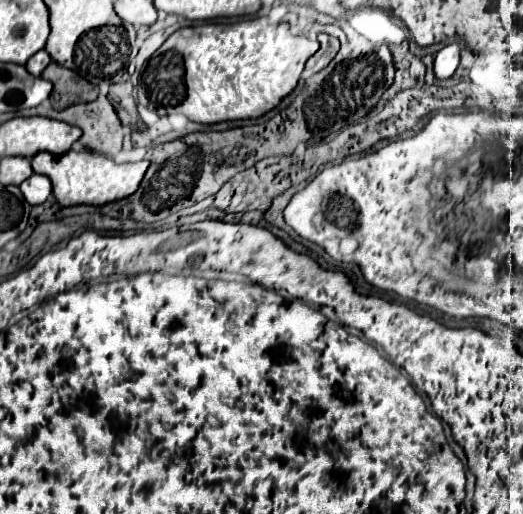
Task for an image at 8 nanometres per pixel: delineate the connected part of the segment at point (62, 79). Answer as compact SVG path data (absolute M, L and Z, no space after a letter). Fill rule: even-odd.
M50 63L44 71L42 77L54 83L50 103L54 109L66 109L74 103L86 103L98 97L98 87L90 85L86 79L76 75L74 71L68 71L56 63Z

